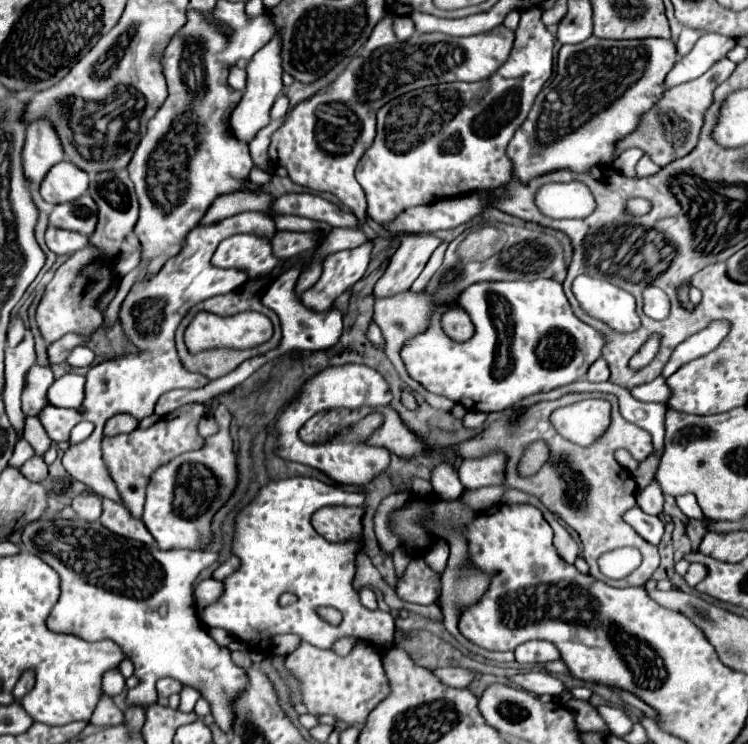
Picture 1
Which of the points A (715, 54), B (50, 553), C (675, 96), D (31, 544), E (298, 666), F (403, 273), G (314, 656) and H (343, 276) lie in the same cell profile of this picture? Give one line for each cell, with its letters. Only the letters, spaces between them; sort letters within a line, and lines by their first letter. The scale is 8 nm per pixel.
A
B D
C
E G
F
H

